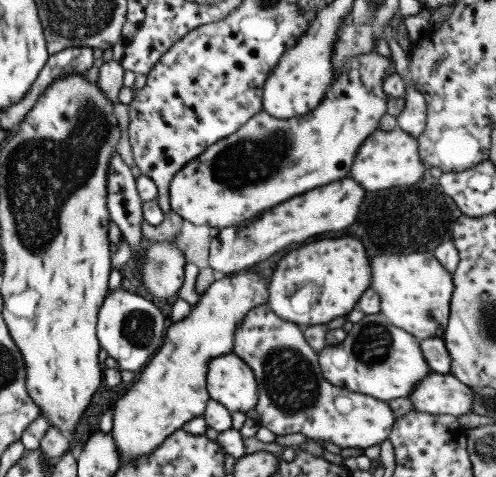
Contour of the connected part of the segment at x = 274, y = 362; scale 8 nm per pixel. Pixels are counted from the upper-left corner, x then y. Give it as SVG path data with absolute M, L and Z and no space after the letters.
M268 303L261 304L260 306L253 308L249 314L245 316L243 323L239 326L239 330L237 330L235 334L233 353L244 360L244 362L248 364L248 366L255 372L256 384L258 384L258 403L256 403L256 407L254 407L254 409L258 413L258 421L260 415L261 426L267 428L270 432L274 433L274 435L279 437L300 433L308 436L308 438L315 439L316 442L320 441L332 443L340 447L340 449L356 448L363 450L372 446L381 445L386 438L389 438L395 422L395 417L390 409L388 401L377 400L360 393L352 393L350 391L337 388L337 386L334 386L330 384L330 382L326 381L326 379L322 376L321 367L319 366L319 355L314 352L313 348L308 344L308 342L306 342L306 339L302 334L302 326L288 322L287 320L282 320L282 318L280 318L277 314L274 314L274 312L269 309Z

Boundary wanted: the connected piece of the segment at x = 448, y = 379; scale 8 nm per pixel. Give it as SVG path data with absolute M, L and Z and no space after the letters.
M431 372L424 381L414 386L408 395L412 410L426 412L432 416L462 416L472 413L472 392L450 373Z

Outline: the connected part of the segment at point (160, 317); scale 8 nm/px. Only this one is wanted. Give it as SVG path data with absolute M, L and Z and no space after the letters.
M126 289L110 290L97 314L97 339L101 348L118 361L121 370L136 372L144 368L163 343L168 316L152 300Z

